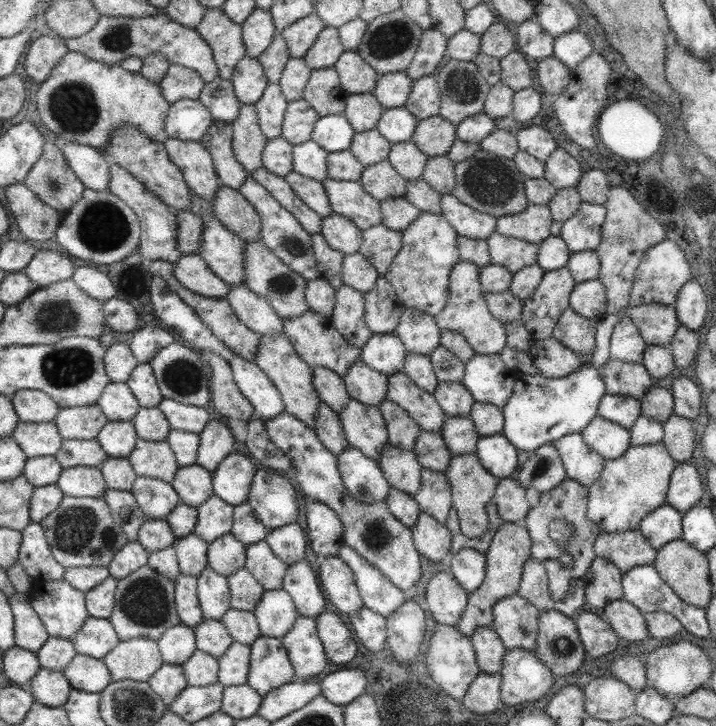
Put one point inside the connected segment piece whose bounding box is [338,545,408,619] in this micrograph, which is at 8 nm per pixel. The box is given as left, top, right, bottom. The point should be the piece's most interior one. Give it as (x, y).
(380, 594)

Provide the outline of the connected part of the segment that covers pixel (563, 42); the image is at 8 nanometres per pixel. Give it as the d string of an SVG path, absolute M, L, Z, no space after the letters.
M575 28L554 38L552 56L573 72L573 68L592 51L591 45L591 41Z

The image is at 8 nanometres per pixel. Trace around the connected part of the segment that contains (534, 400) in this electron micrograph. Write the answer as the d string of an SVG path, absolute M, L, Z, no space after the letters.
M590 363L582 364L574 373L559 378L518 372L514 393L502 407L506 419L502 434L519 450L530 453L566 434L585 429L595 418L598 402L605 393L603 381Z

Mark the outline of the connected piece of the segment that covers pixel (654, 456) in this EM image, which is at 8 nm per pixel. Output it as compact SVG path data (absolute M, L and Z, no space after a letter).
M659 441L651 445L631 446L621 456L614 459L602 459L600 475L588 487L586 496L587 520L595 523L601 531L608 533L622 530L635 530L639 521L652 510L664 504L668 489L668 480L676 462L667 454L664 444Z

